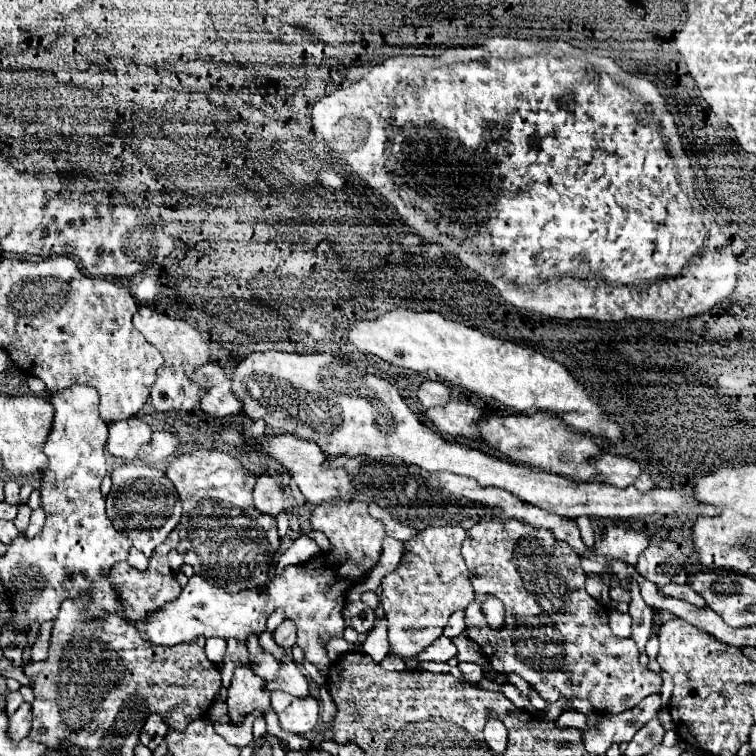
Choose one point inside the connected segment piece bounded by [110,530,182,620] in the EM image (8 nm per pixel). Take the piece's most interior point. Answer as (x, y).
(141, 593)

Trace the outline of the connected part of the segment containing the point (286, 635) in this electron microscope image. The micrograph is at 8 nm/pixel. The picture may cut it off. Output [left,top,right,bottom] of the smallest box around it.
[272,620,296,650]

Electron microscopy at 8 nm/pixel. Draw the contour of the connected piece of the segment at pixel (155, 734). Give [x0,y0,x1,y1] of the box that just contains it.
[140,714,168,750]

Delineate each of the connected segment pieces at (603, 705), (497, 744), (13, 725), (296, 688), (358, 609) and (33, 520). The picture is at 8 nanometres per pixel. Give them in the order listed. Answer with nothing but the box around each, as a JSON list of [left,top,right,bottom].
[[462,516,661,714],[484,720,508,754],[10,702,32,742],[266,658,308,696],[342,600,374,634],[26,508,44,536]]

